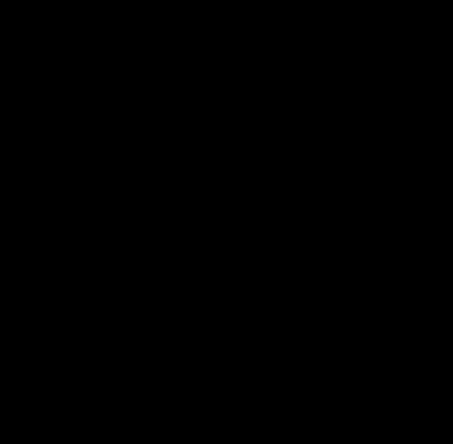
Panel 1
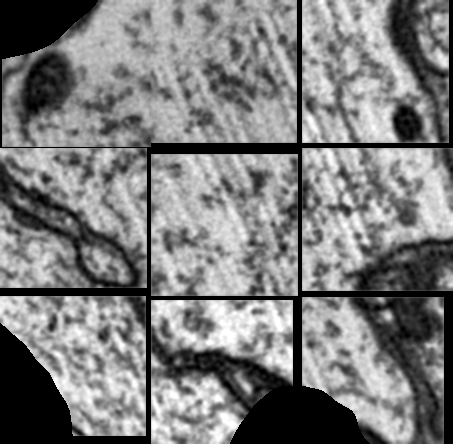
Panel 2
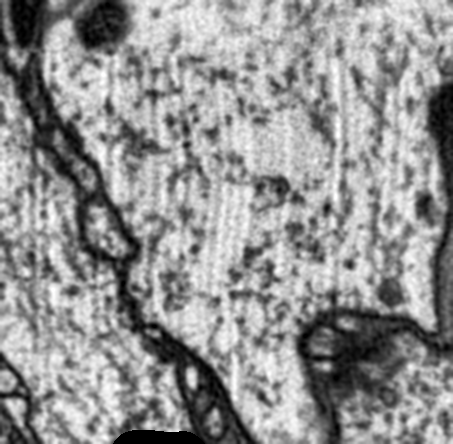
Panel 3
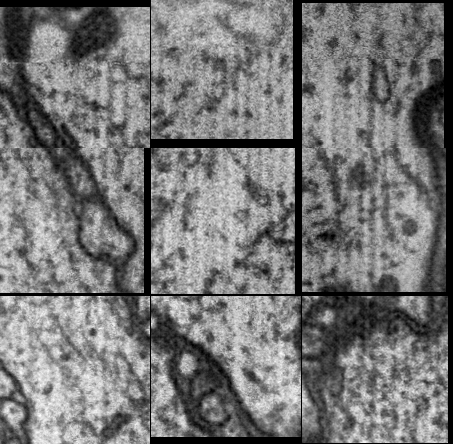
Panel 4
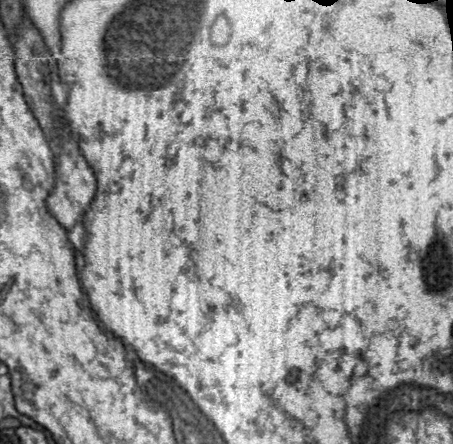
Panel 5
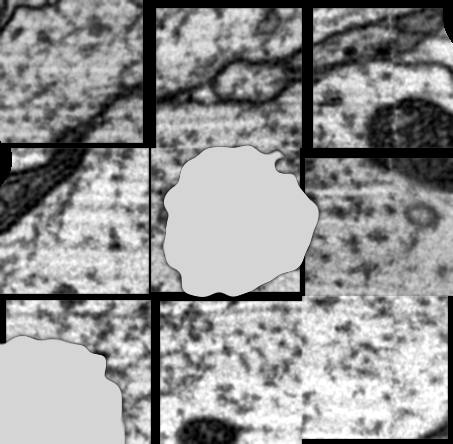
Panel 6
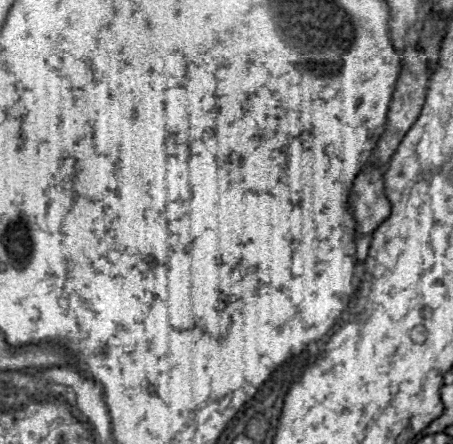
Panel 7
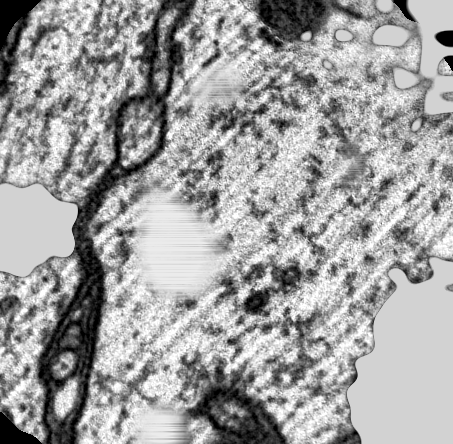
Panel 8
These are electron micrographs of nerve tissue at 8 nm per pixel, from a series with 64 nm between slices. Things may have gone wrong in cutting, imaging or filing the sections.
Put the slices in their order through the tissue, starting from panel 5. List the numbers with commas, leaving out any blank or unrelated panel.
5, 6, 7, 8, 2, 3, 4

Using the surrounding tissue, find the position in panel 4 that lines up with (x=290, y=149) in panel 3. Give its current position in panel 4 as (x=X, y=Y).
(x=276, y=152)

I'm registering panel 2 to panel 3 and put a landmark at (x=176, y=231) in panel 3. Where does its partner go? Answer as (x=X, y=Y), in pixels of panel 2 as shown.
(x=175, y=250)

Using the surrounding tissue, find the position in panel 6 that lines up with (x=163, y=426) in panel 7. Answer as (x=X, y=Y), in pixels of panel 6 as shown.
(x=20, y=286)

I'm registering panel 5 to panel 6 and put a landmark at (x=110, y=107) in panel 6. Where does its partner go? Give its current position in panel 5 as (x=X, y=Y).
(x=110, y=323)

